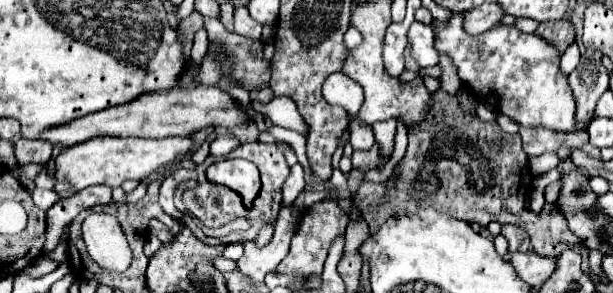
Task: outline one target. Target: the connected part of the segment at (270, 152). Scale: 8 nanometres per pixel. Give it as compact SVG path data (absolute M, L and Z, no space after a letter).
M251 142L241 144L231 158L245 158L251 160L257 168L263 168L263 190L255 198L255 206L263 204L263 226L269 222L277 222L279 204L281 204L281 188L285 178L289 176L289 164L283 152L277 146Z

